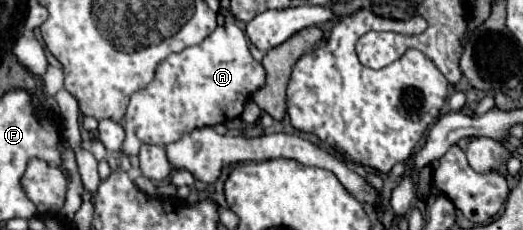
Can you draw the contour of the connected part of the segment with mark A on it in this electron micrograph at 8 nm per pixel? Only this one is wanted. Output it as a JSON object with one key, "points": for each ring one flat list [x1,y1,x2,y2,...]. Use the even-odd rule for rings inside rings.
{"points":[[225,22,201,44,187,46,185,50,167,56,167,60,159,64,155,80,131,96,129,114,123,118,127,134,123,152,137,156,143,144,165,146,169,142,177,142,183,134,189,134,195,128,225,124,241,116,251,94,263,88,263,84,265,68,261,62,253,60,245,32,237,24]]}

